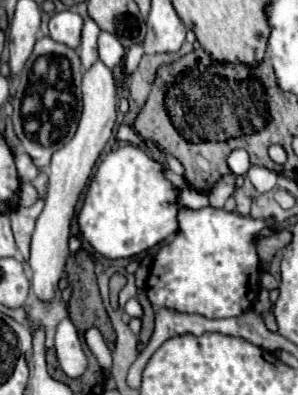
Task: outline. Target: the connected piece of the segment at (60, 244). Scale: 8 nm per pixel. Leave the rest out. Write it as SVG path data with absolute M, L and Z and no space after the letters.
M96 60L82 78L82 116L78 122L78 130L74 138L52 156L50 164L50 184L46 194L46 206L36 220L36 230L32 234L32 250L30 250L30 268L32 268L32 286L40 300L52 300L58 280L64 276L64 264L68 258L68 240L70 240L70 222L74 216L74 206L80 198L82 188L86 186L92 168L106 146L106 142L114 134L116 126L116 84L112 70L102 62Z

